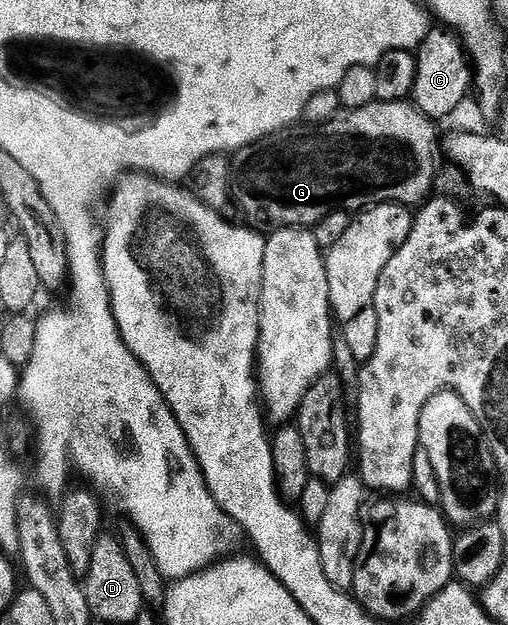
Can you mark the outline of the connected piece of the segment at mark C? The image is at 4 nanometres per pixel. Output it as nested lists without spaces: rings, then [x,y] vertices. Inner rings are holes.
[[[445,26],[431,27],[416,49],[412,103],[430,120],[442,122],[465,102],[469,92],[471,95],[475,80],[472,61],[461,39]]]

